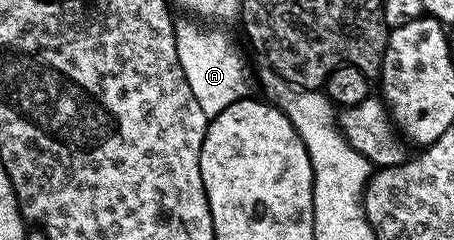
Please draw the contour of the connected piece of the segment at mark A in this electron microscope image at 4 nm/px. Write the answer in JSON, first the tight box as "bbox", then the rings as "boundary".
{"bbox":[175,20,250,119],"boundary":[[[178,20],[175,25],[179,67],[183,67],[187,87],[191,87],[191,95],[195,95],[199,107],[203,107],[203,115],[212,119],[219,115],[219,111],[231,107],[231,103],[246,100],[250,96],[249,69],[227,34],[217,29],[204,29],[201,26],[204,24],[189,21]]]}

